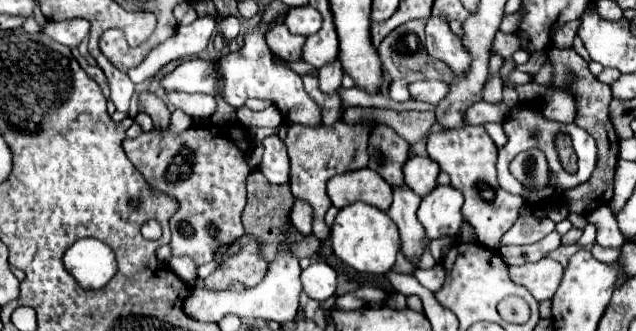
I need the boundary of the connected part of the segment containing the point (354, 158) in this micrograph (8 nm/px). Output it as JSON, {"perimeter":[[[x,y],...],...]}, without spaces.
{"perimeter":[[[337,120],[331,126],[319,126],[319,128],[309,128],[309,126],[301,126],[301,124],[289,126],[289,134],[285,140],[289,160],[291,160],[289,186],[297,200],[303,200],[313,208],[313,234],[321,242],[327,242],[327,238],[329,238],[329,228],[323,222],[323,216],[325,216],[327,208],[331,206],[331,200],[325,192],[325,182],[335,174],[343,174],[347,170],[359,170],[359,168],[367,166],[369,132],[373,128],[375,128],[375,124],[371,124],[371,122],[347,124],[345,120]]]}

